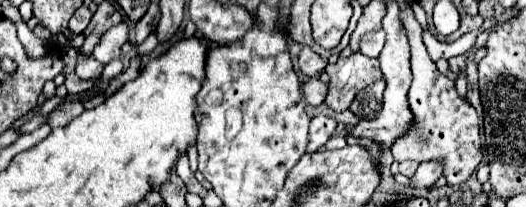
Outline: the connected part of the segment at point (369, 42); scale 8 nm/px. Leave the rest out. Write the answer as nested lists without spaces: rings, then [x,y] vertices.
[[[382,29],[366,33],[360,41],[360,53],[366,57],[378,57],[382,47],[384,47],[384,31]]]

